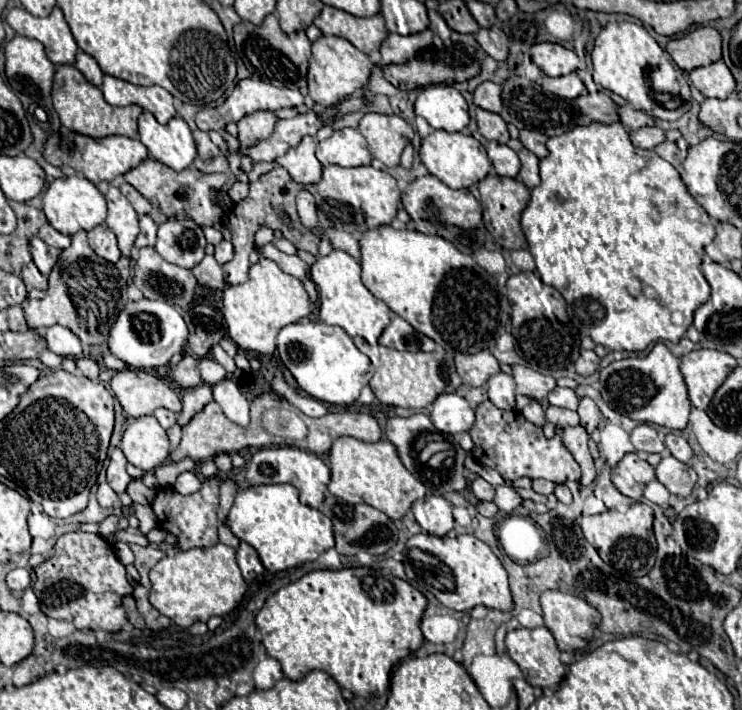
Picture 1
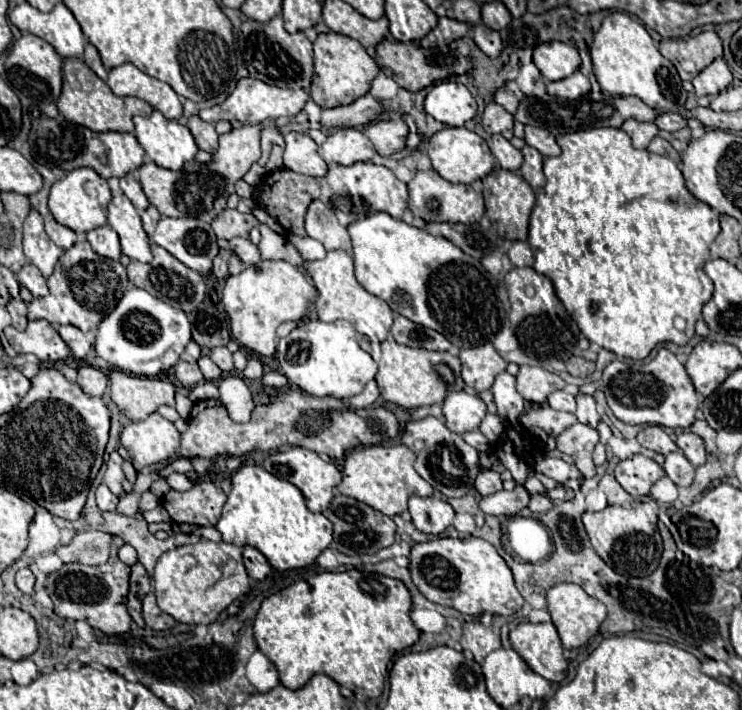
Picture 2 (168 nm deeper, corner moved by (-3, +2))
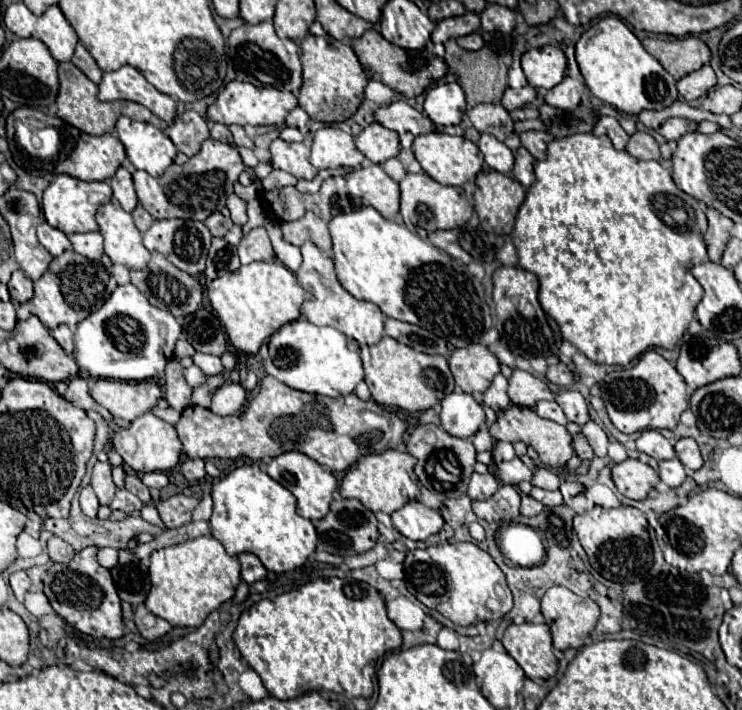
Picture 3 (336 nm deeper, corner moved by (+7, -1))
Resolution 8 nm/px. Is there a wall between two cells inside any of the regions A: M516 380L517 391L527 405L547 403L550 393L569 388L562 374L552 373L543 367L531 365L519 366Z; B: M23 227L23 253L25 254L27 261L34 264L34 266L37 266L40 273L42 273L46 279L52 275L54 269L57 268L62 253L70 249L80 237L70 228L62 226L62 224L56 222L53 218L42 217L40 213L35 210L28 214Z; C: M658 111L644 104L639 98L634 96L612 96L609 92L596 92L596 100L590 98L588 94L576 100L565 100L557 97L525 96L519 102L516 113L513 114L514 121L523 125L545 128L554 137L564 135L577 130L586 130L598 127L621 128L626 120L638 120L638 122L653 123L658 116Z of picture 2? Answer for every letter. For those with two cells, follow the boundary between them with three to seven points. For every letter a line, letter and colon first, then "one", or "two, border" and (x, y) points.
A: one
B: two, border (44, 218), (42, 222), (45, 233), (64, 250)
C: one

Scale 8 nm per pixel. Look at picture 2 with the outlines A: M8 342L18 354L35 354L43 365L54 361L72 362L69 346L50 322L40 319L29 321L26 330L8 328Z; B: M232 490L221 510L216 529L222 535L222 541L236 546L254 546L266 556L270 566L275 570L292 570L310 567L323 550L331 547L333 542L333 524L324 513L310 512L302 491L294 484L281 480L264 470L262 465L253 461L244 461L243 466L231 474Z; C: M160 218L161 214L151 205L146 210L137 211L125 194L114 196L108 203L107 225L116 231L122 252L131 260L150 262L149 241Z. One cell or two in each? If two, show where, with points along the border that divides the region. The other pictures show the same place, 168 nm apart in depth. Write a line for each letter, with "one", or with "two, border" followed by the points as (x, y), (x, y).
A: one
B: one
C: two, border (139, 211), (141, 225), (149, 237)

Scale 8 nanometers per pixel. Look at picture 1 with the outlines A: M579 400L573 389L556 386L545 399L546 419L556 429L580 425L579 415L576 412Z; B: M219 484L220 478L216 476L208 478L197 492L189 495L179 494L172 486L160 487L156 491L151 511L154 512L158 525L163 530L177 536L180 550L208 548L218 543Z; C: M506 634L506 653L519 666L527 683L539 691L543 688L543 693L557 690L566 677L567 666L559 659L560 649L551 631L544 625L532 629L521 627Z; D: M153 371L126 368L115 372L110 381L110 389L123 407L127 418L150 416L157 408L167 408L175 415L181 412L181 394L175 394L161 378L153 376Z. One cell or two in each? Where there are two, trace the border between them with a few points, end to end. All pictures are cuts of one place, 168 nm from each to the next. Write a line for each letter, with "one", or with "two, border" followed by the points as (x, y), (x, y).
A: two, border (547, 405), (565, 407), (575, 411)
B: one
C: one
D: one

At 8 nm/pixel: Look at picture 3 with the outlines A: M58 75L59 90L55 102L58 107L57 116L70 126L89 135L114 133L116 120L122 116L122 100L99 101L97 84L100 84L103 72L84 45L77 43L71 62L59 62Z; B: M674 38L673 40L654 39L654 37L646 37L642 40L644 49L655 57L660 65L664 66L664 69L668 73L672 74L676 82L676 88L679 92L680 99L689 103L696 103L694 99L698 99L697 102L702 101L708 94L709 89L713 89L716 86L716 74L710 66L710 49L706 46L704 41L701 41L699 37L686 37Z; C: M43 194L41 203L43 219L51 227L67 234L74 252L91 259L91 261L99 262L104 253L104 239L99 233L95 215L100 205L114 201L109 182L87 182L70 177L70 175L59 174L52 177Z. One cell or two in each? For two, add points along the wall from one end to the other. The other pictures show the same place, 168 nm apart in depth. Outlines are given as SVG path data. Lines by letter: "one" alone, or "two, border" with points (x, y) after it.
A: two, border (70, 62), (83, 72), (96, 84)
B: two, border (708, 64), (703, 64), (677, 80)
C: two, border (98, 231), (72, 232), (68, 236)

